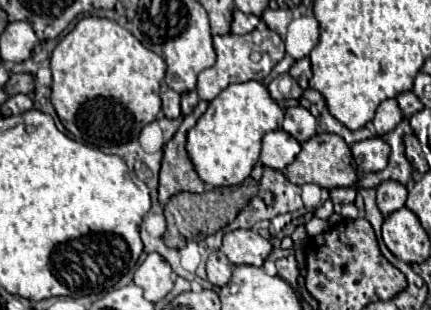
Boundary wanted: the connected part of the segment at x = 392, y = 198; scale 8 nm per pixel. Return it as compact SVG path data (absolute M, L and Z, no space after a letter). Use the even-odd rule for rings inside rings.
M388 180L388 182L382 182L378 188L376 188L376 204L380 208L380 212L384 216L390 216L392 212L396 212L398 208L404 206L406 202L406 194L408 190L400 184L400 182L394 182L394 180Z

